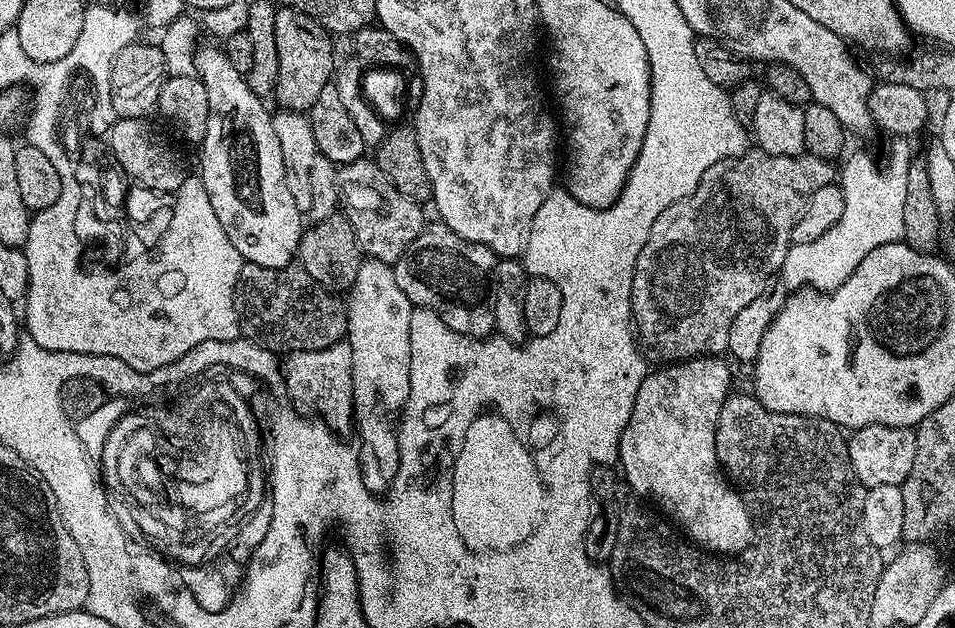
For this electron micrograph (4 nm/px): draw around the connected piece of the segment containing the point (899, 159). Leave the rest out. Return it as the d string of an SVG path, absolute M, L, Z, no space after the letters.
M892 138L887 141L888 161L884 168L876 165L876 160L868 152L856 152L838 172L838 183L842 190L844 206L842 218L814 242L792 244L788 249L784 264L779 270L779 279L784 279L788 290L815 288L825 294L833 292L878 246L898 244L904 239L904 219L902 209L906 199L906 174L908 163L913 160L914 152L907 139Z

